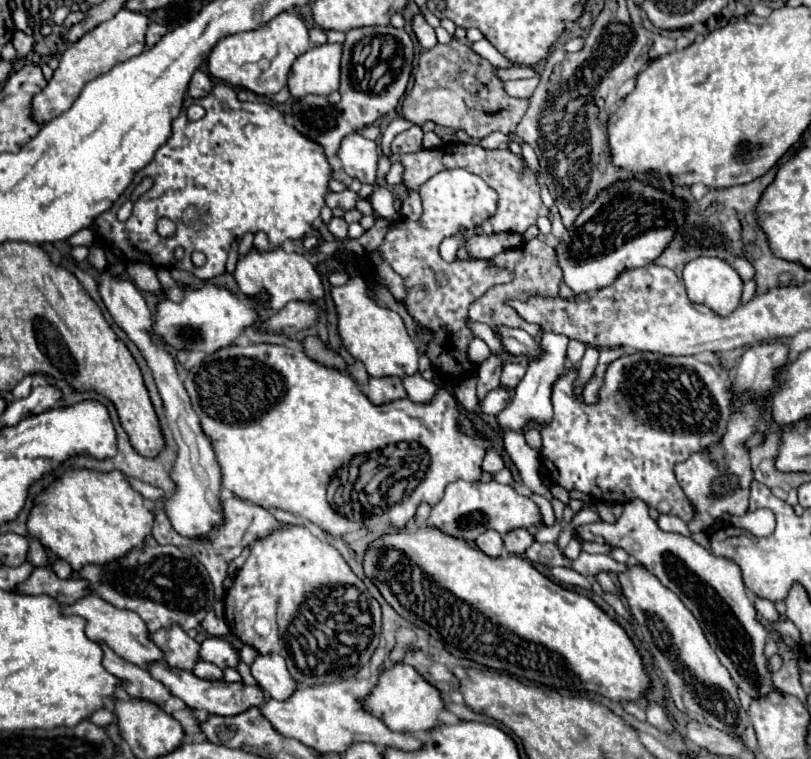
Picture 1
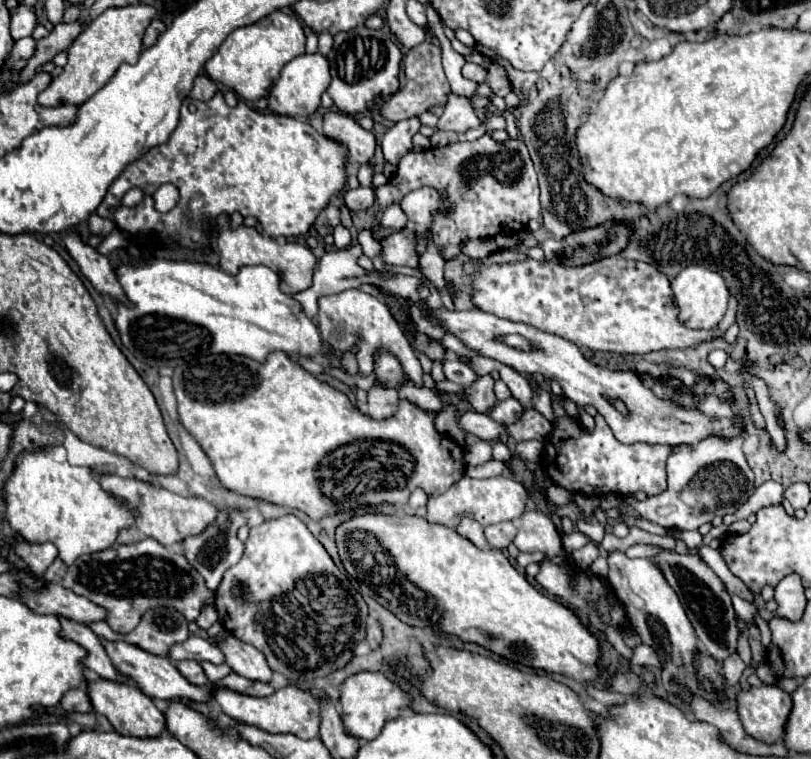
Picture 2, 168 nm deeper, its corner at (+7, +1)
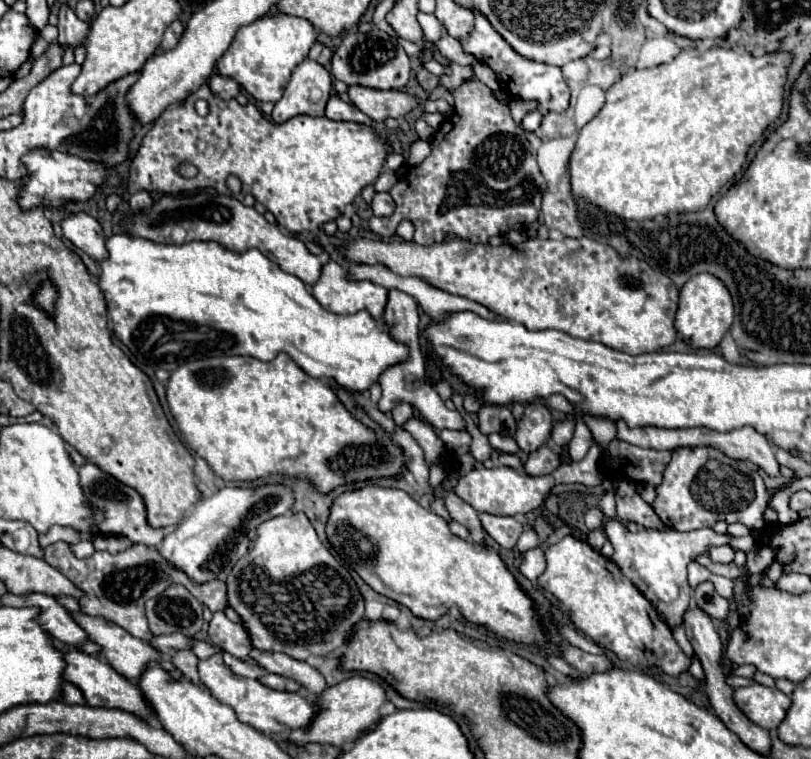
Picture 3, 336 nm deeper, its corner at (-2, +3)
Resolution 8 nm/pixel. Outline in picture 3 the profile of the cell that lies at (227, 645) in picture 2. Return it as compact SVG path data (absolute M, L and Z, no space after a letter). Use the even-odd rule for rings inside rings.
M222 611L214 613L210 627L208 627L208 635L210 635L212 643L216 647L220 647L222 651L228 651L230 655L234 655L240 661L256 665L256 661L250 657L252 643L248 639L248 633L244 631L244 627L240 623L232 623Z

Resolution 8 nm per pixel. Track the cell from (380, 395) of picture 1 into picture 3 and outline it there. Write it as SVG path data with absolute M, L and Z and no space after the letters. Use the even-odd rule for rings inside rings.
M398 403L398 405L392 409L392 417L394 417L394 421L396 421L398 425L404 425L404 423L410 419L410 415L414 415L414 409L412 409L412 405Z

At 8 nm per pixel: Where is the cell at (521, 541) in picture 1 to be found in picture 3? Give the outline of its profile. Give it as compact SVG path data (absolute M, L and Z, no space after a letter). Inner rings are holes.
M480 513L482 527L486 533L504 549L514 549L520 533L522 533L522 523L514 517L498 517L498 515L488 515Z

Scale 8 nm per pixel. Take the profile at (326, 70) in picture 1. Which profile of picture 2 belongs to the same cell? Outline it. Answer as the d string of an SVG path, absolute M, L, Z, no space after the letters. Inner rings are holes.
M321 53L315 55L299 55L293 61L289 61L273 89L269 91L269 111L275 115L291 115L291 117L309 117L317 111L321 105L321 93L329 87L329 63Z

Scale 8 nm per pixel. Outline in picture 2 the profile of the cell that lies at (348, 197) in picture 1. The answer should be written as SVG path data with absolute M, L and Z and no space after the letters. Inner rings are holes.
M359 187L359 189L349 189L345 193L345 203L351 211L365 211L375 203L375 193L371 187Z

